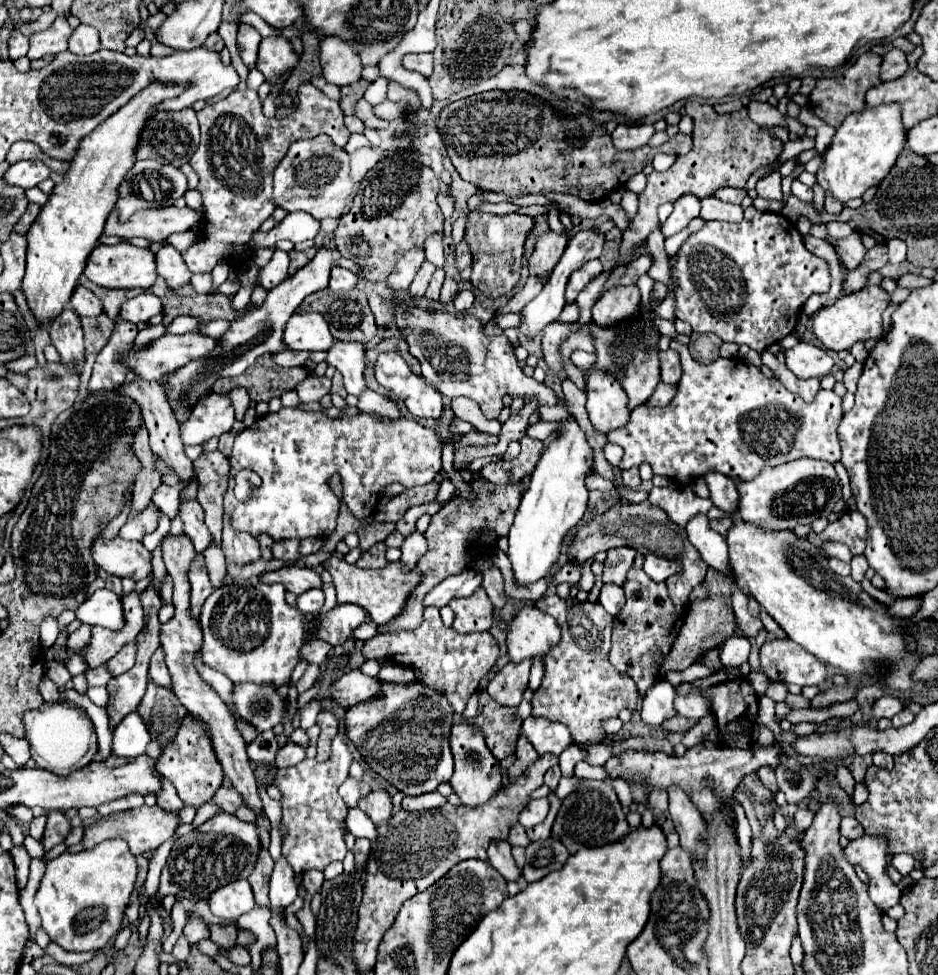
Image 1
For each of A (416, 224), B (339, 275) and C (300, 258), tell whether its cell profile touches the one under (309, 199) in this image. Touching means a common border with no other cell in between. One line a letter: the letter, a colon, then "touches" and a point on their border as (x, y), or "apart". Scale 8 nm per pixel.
A: touches (348, 203)
B: apart
C: apart

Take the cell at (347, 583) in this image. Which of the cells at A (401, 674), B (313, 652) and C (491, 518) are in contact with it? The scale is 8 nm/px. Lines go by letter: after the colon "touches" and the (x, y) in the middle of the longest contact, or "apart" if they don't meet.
A: apart
B: apart
C: touches (385, 622)

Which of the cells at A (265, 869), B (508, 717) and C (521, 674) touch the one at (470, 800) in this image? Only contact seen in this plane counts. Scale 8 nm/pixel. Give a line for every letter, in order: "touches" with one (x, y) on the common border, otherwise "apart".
A: apart
B: touches (485, 741)
C: apart

